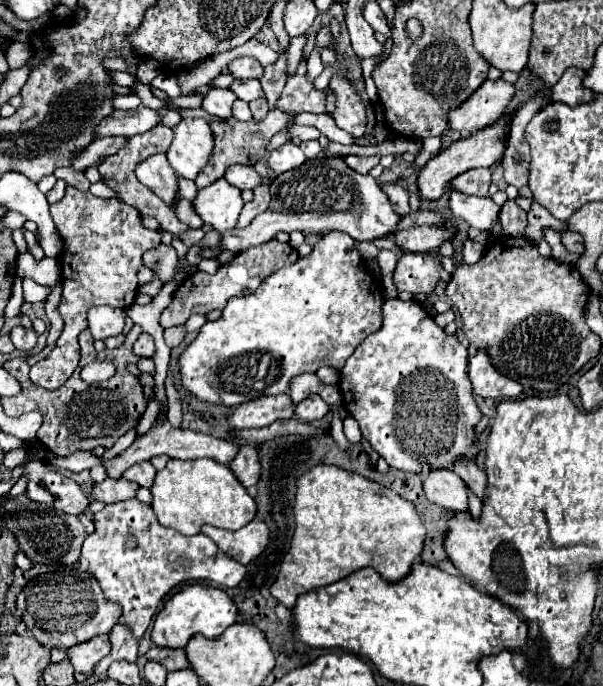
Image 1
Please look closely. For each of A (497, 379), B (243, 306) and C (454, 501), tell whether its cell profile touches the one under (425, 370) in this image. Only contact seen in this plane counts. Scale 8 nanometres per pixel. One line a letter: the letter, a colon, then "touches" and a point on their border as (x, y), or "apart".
A: touches (470, 378)
B: touches (366, 336)
C: touches (441, 468)

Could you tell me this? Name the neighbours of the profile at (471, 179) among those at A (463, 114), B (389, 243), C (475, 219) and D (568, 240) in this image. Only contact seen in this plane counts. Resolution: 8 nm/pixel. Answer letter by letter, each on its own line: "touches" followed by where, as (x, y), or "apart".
A: apart
B: apart
C: touches (469, 194)
D: apart

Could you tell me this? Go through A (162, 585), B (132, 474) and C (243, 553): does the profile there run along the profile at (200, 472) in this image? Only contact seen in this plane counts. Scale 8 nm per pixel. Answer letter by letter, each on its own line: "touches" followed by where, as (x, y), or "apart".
A: touches (170, 527)
B: touches (153, 479)
C: touches (226, 528)

